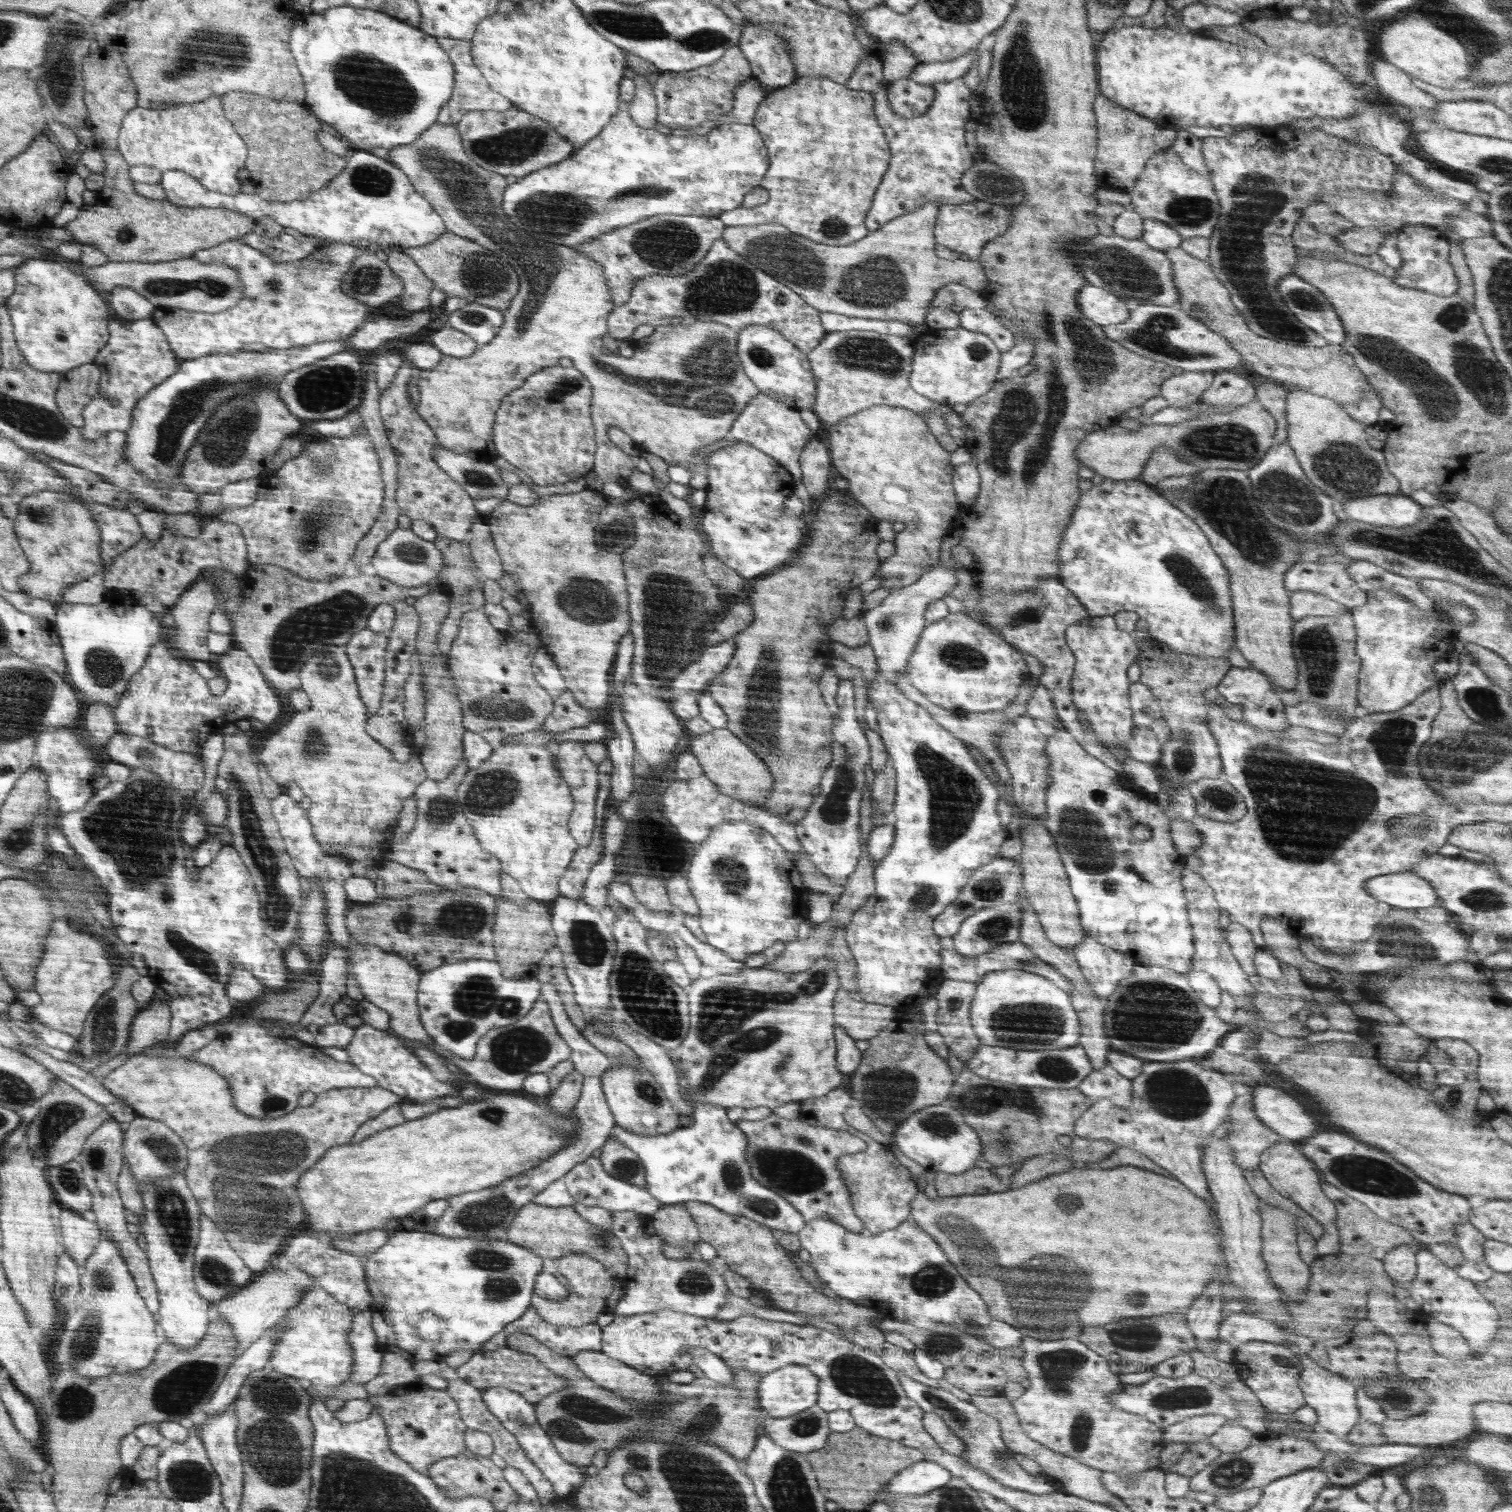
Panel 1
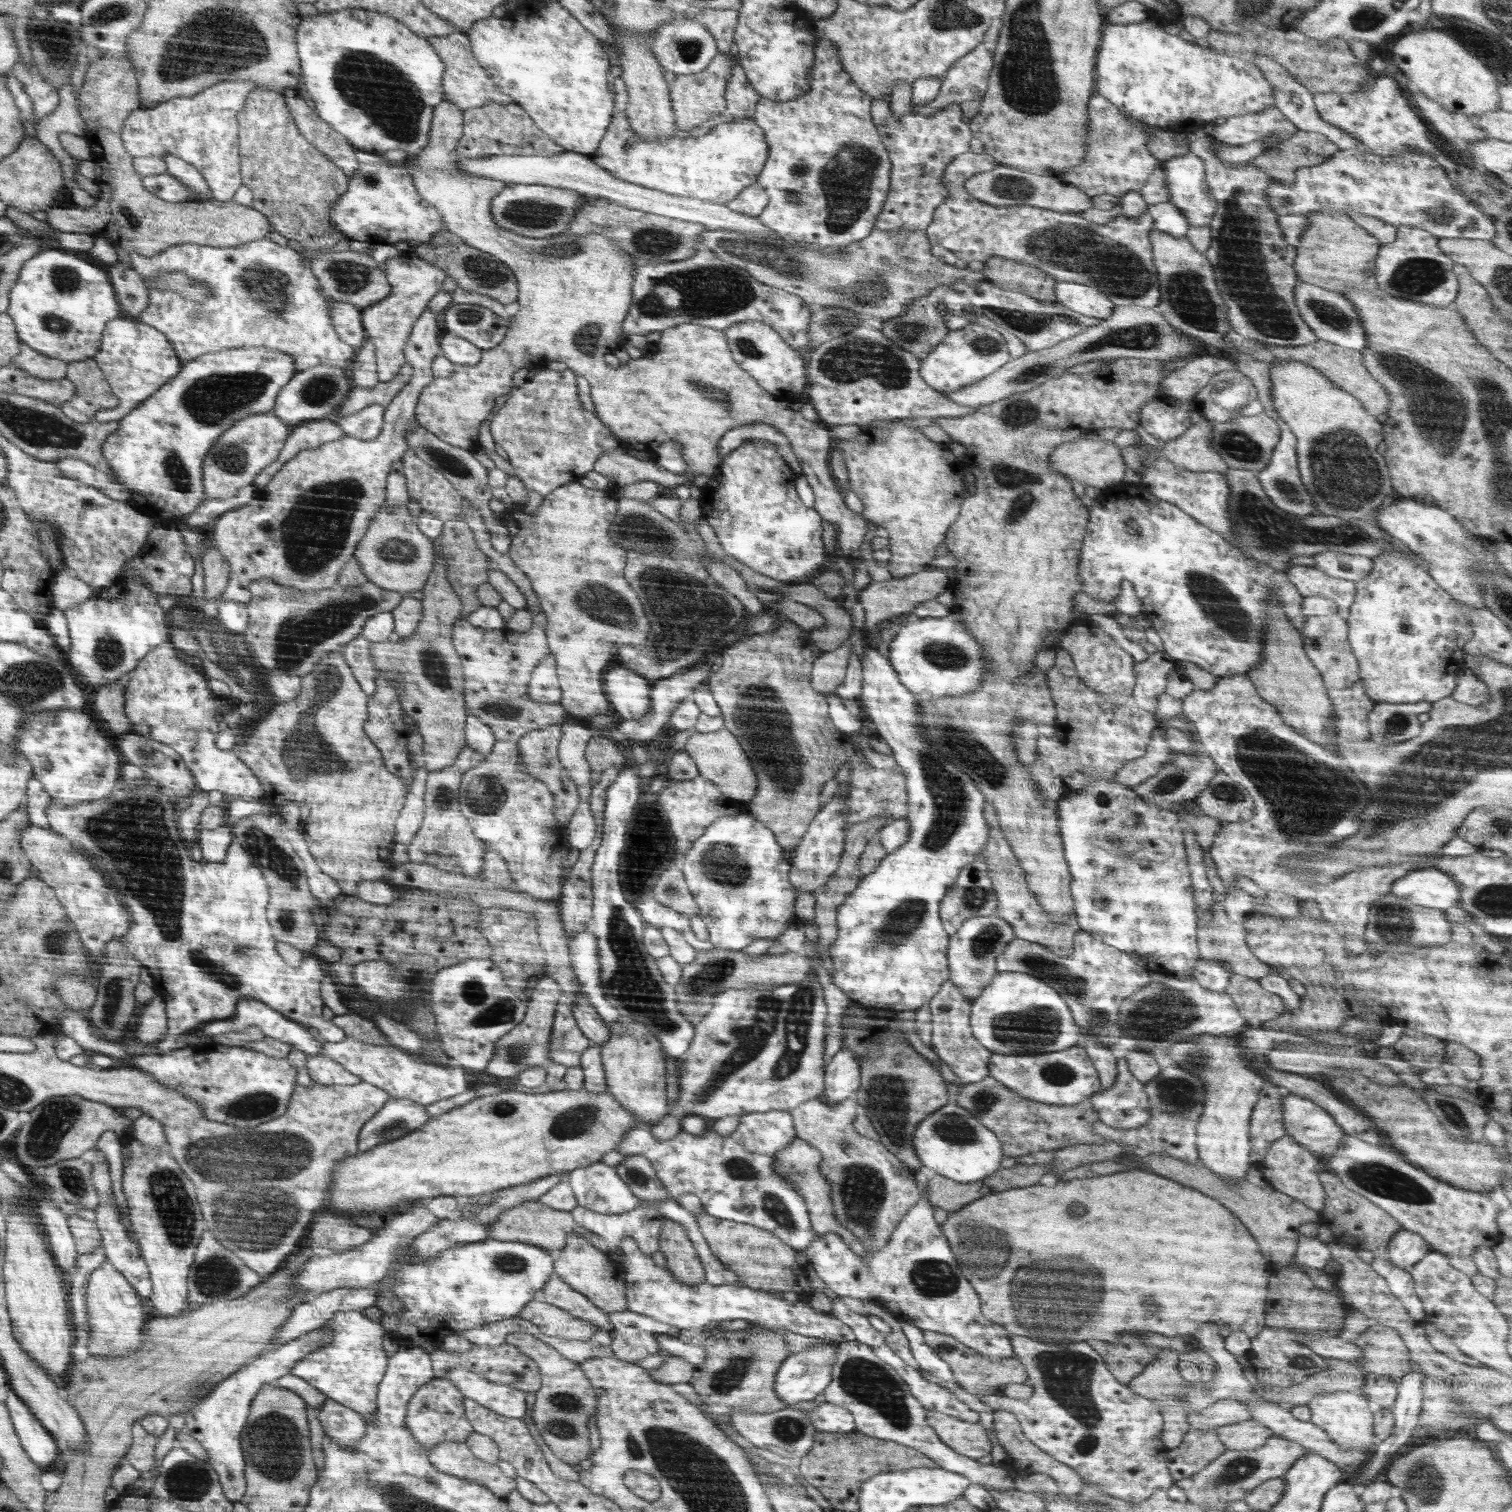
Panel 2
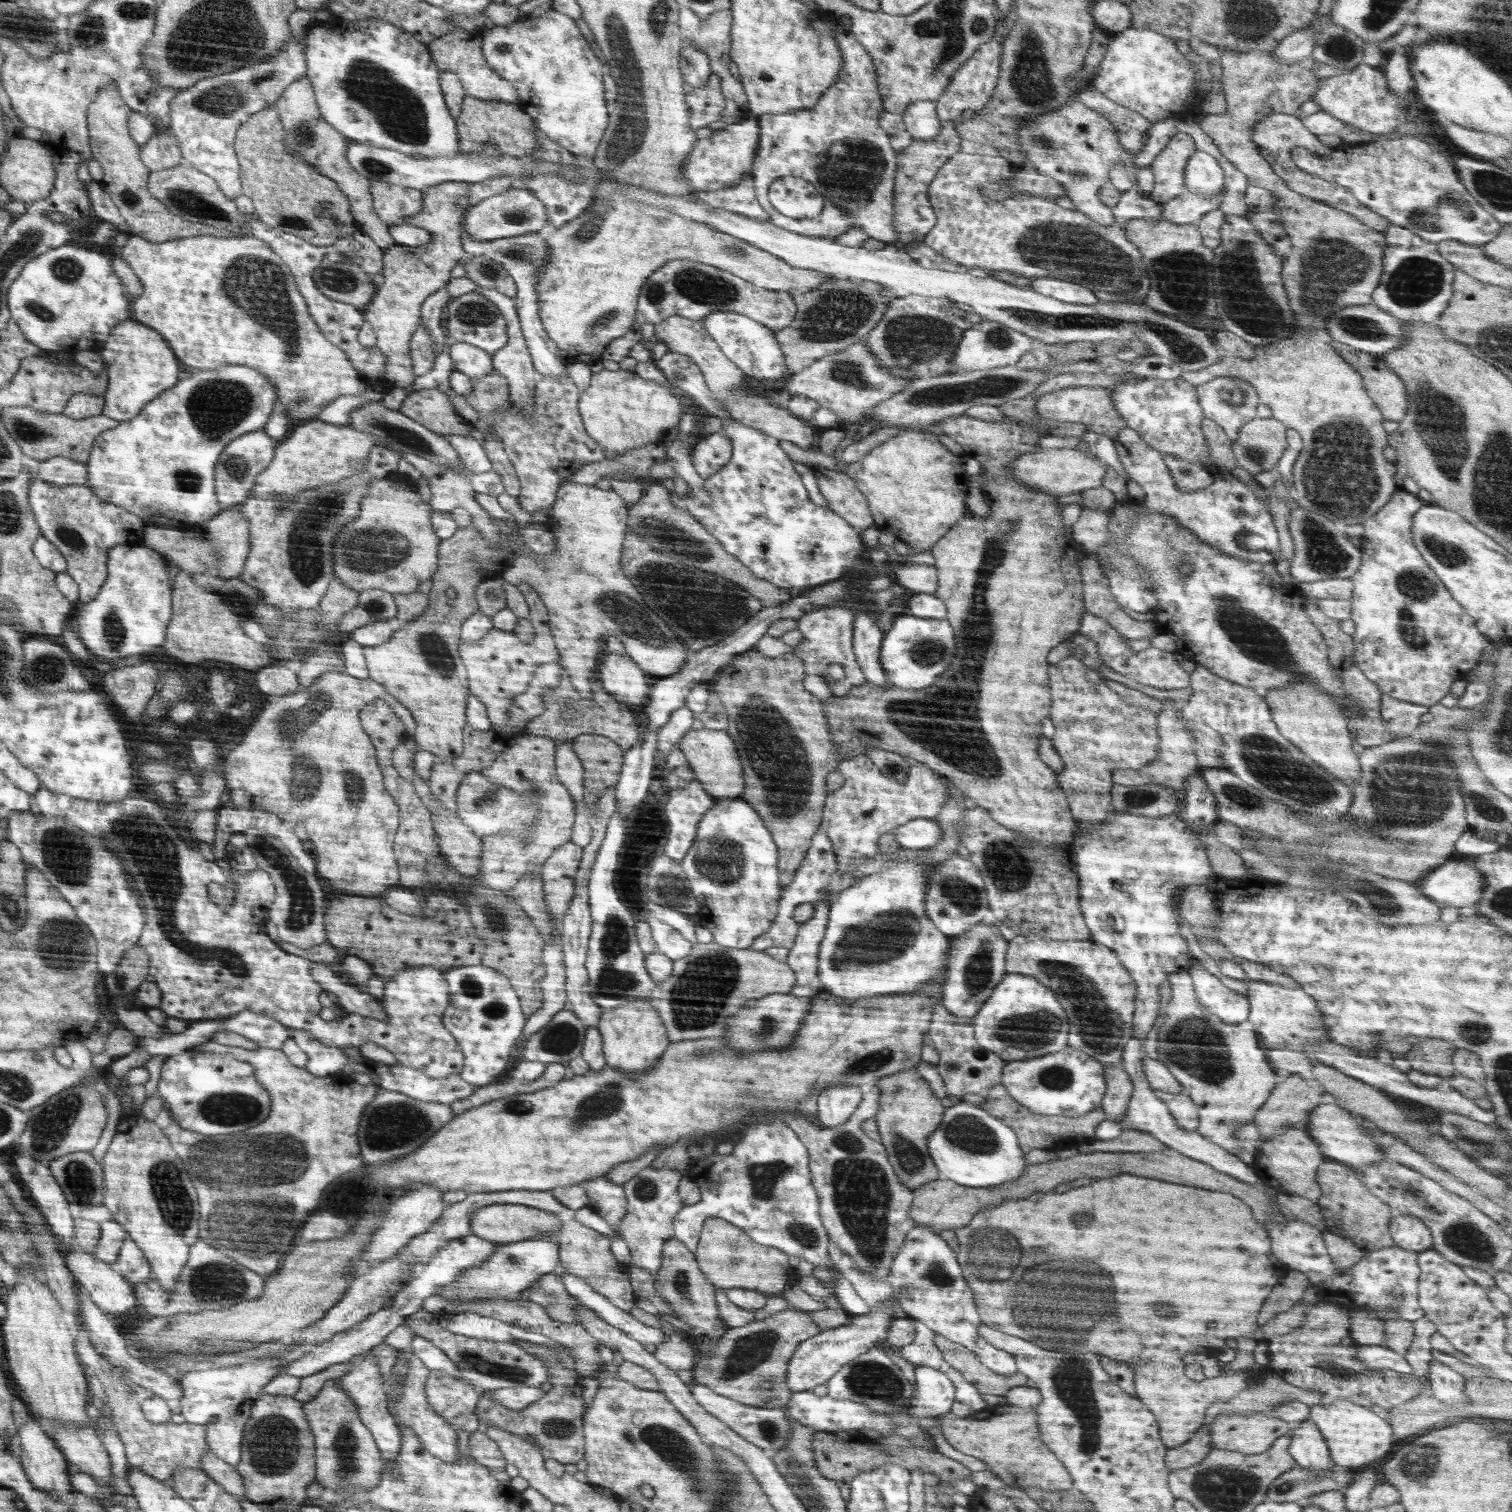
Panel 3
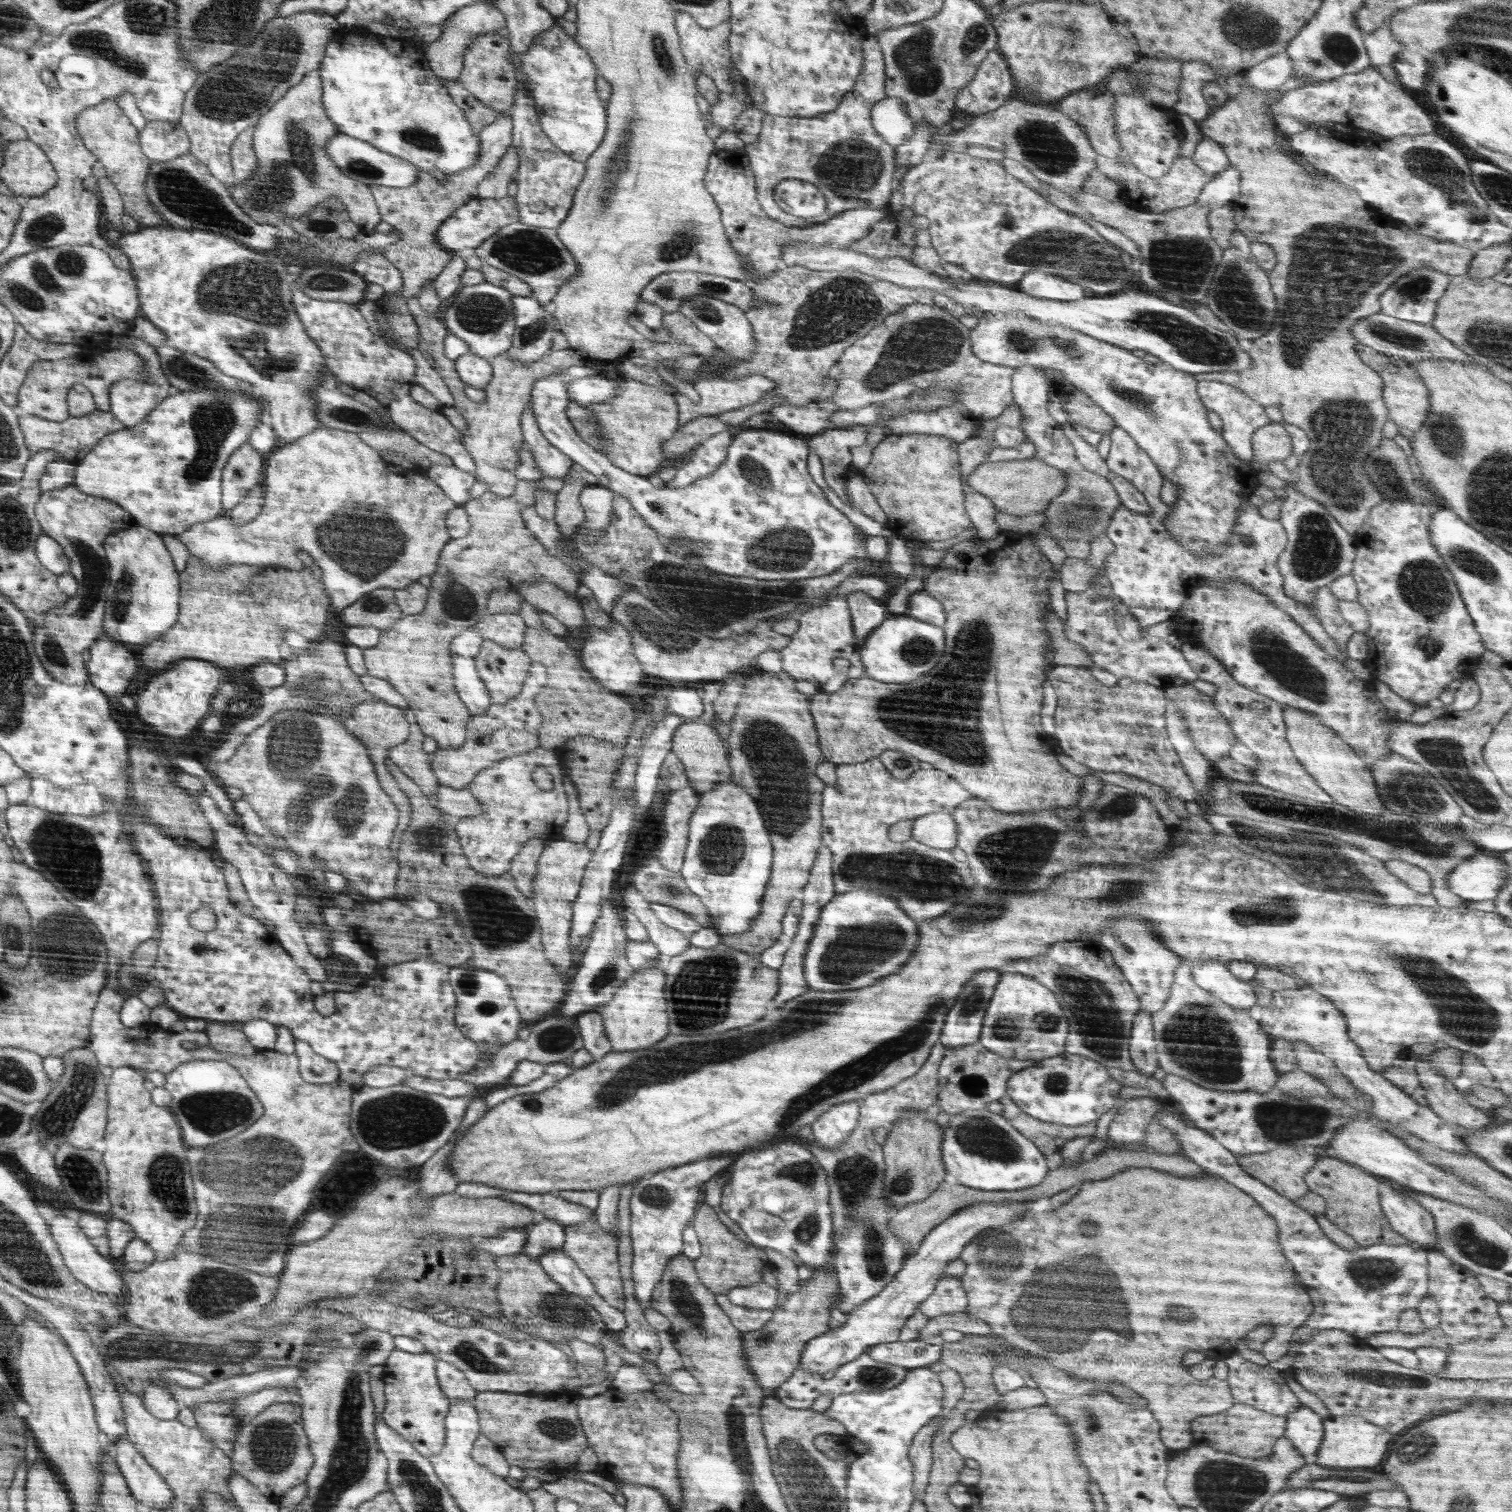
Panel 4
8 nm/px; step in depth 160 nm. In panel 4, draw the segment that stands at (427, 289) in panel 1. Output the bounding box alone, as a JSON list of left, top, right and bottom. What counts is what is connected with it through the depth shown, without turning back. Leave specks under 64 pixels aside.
[370,112,513,407]

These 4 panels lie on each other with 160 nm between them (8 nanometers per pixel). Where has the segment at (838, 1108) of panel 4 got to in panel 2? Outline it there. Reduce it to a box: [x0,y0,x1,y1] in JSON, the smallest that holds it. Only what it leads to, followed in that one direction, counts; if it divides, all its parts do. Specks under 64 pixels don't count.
[820,1048,861,1104]

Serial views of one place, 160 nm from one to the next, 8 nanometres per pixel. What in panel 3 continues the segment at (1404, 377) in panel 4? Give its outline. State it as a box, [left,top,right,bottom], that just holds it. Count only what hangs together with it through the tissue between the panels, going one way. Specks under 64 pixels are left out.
[1332,341,1408,421]

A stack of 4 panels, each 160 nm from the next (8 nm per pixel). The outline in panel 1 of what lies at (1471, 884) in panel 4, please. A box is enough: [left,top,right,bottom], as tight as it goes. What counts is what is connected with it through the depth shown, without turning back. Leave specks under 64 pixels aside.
[1362,871,1440,909]

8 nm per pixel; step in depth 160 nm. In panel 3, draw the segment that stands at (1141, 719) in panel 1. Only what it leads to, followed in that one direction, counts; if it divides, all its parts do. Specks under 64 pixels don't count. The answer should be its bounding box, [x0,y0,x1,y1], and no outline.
[1076,612,1189,689]

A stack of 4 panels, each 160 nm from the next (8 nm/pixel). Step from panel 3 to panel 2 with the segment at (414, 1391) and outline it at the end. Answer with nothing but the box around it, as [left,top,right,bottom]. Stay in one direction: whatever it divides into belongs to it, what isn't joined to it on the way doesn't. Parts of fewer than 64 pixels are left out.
[428,1442,517,1499]

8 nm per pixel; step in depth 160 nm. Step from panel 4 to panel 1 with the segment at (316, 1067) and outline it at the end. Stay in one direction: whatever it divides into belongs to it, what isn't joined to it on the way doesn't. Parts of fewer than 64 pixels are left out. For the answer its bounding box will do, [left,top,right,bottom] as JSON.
[344,1024,463,1103]

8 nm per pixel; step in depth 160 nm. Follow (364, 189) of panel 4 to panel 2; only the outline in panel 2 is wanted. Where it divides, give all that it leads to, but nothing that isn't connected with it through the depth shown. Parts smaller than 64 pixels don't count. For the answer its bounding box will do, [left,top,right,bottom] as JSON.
[283,87,360,179]

